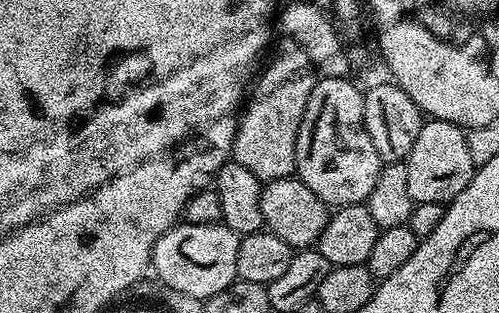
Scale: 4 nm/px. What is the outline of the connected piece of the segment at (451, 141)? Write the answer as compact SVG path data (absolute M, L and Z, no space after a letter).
M423 121L420 136L416 136L416 144L412 144L412 152L406 157L408 168L408 193L414 203L440 202L448 204L472 180L476 163L472 160L472 152L468 152L466 131L456 124Z

